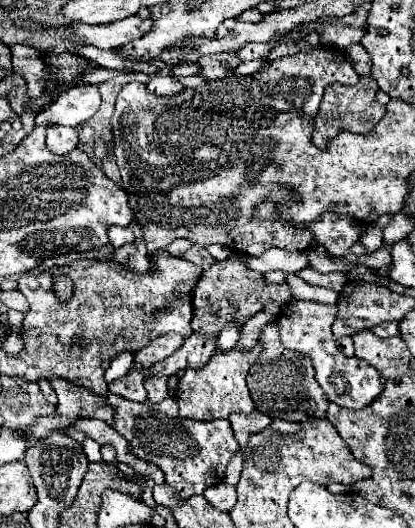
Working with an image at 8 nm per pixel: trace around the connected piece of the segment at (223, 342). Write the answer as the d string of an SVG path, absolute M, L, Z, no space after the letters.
M229 323L229 327L225 327L225 331L221 331L221 335L217 337L217 347L215 353L227 353L237 345L237 335L241 333L241 327L233 327L233 323Z

